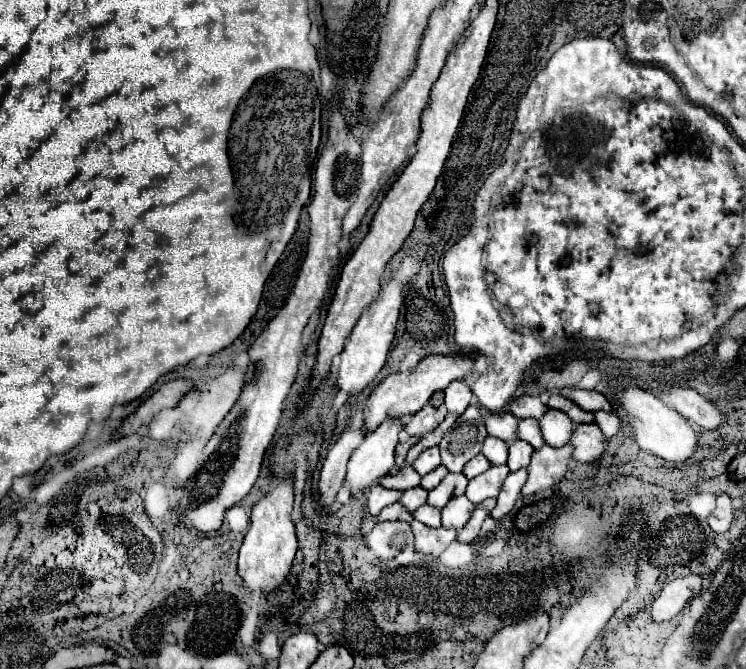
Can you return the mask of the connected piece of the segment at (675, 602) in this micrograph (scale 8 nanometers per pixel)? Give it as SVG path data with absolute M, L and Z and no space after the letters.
M686 576L676 578L668 586L662 588L660 596L652 604L652 618L656 622L664 622L674 618L682 608L702 590L702 578L700 576Z

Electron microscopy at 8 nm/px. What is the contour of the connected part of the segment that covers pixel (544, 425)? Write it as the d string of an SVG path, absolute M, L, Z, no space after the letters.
M548 410L540 420L540 432L548 446L560 448L570 442L572 430L576 428L576 422L572 422L564 412L560 410Z

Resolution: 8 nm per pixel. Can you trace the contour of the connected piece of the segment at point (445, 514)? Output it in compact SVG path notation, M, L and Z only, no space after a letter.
M466 496L452 498L444 508L442 508L442 526L444 528L462 528L470 516L472 516L474 504Z

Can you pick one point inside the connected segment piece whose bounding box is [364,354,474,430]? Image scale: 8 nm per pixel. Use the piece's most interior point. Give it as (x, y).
(401, 393)

